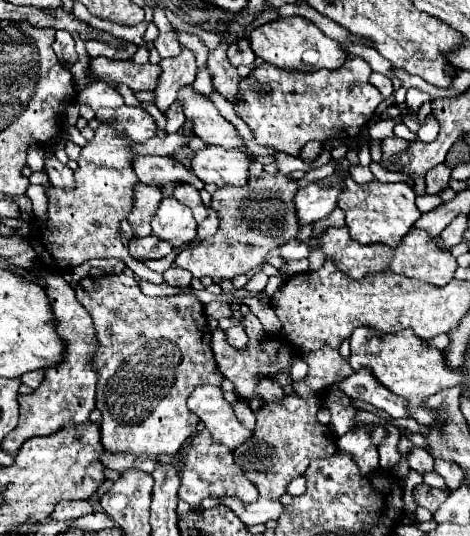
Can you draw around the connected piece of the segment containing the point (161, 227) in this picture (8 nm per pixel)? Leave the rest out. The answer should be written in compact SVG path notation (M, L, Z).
M175 197L161 199L151 225L153 235L169 241L175 249L193 241L197 235L197 223L191 215L191 209Z

